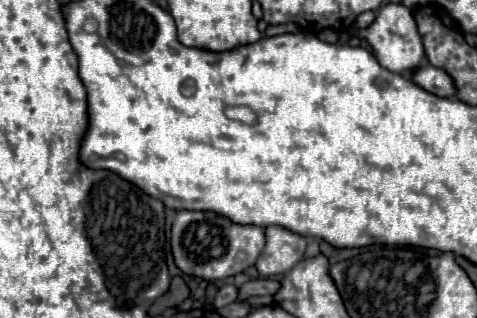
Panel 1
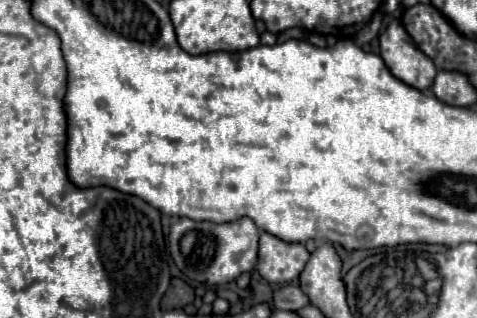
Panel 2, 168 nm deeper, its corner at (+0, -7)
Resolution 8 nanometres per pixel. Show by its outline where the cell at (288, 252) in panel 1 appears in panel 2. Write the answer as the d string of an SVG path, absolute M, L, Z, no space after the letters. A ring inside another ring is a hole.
M261 233L259 239L259 275L269 283L291 283L309 261L309 251L303 243L285 243L275 235Z

